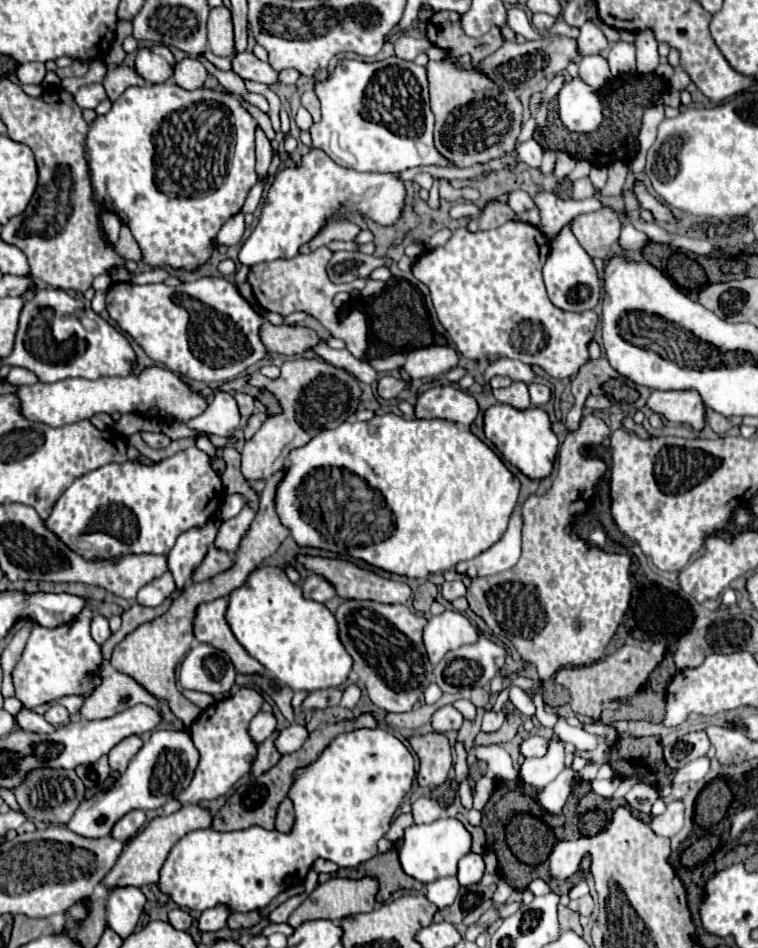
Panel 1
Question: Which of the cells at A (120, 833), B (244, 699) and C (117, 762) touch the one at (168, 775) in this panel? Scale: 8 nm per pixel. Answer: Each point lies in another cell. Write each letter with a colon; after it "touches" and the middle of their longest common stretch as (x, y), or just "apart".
A: touches (124, 816)
B: touches (196, 766)
C: touches (132, 757)

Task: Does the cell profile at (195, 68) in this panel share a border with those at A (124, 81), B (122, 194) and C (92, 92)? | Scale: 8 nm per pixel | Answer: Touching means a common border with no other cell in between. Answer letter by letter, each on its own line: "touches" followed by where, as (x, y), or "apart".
A: apart
B: touches (184, 88)
C: apart

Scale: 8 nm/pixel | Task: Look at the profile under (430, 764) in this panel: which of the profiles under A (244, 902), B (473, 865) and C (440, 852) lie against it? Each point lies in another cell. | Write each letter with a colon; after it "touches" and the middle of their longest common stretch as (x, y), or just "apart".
A: touches (415, 774)
B: apart
C: apart

